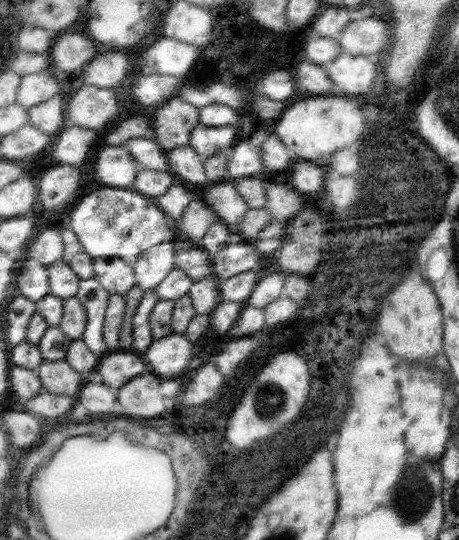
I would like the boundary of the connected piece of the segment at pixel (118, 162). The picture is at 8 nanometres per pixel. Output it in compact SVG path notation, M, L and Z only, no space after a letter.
M104 146L98 151L96 178L106 186L128 189L134 184L139 167L126 146Z

